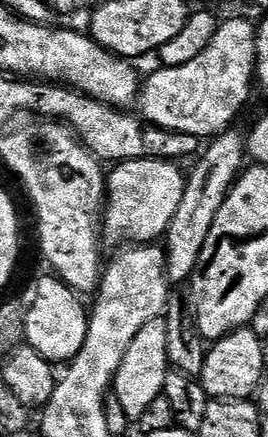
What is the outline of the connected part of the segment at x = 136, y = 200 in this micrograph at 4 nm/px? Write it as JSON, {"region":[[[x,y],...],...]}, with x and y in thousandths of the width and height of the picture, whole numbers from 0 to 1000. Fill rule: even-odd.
{"region":[[[478,366],[474,371],[459,371],[455,375],[433,378],[403,396],[399,403],[399,465],[392,471],[392,501],[384,506],[384,531],[396,542],[407,540],[422,549],[481,549],[466,554],[493,554],[500,561],[522,563],[534,558],[552,558],[560,554],[586,554],[627,533],[631,519],[638,517],[638,508],[653,499],[653,490],[668,481],[668,467],[683,462],[683,449],[690,444],[690,430],[698,423],[698,403],[694,396],[675,396],[672,373],[649,371],[642,366]]]}

